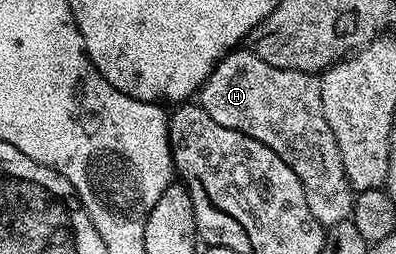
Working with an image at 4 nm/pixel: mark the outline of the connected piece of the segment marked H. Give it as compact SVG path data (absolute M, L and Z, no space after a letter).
M236 48L226 54L213 68L211 75L203 81L197 95L198 105L202 106L217 124L225 128L233 128L277 152L285 164L297 172L297 180L305 188L305 200L309 200L309 212L317 216L323 227L329 228L338 222L346 222L351 217L351 209L355 203L356 191L352 190L345 176L345 166L341 164L341 152L337 148L337 140L333 140L333 132L325 120L325 112L321 104L321 84L314 74L273 68L273 64L265 64L261 56L257 56L249 48Z

